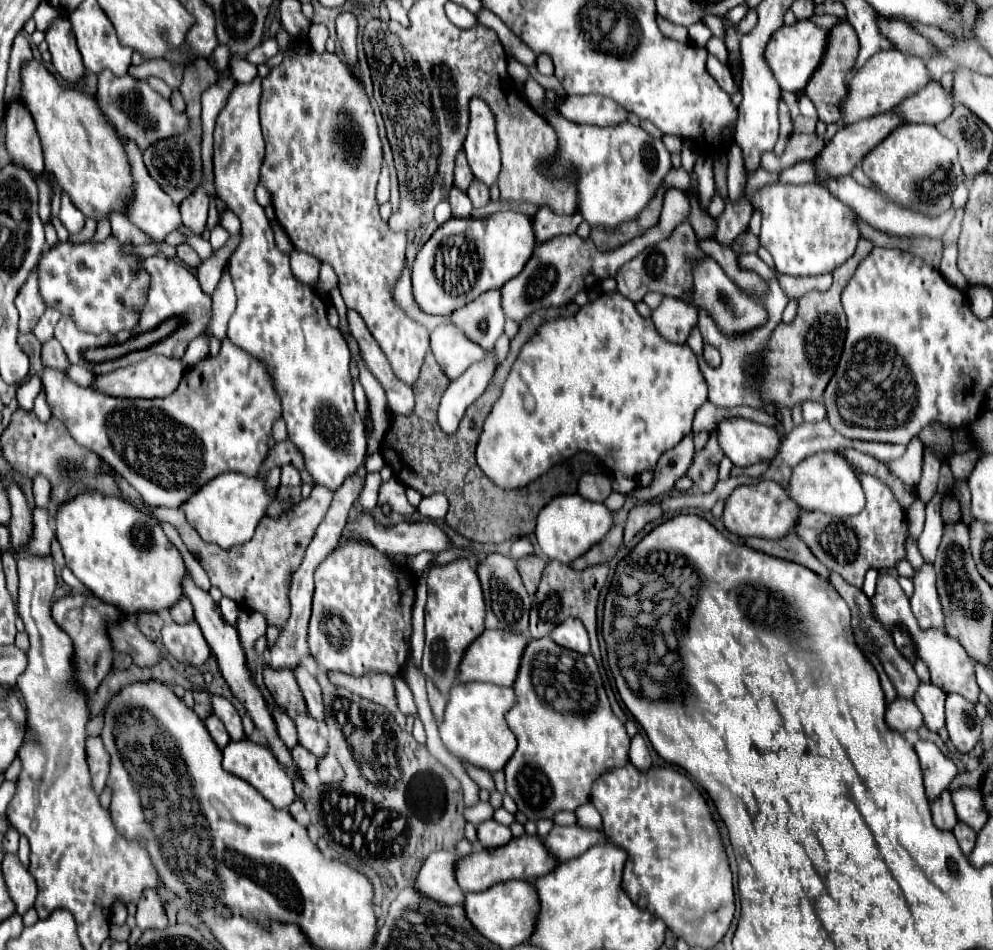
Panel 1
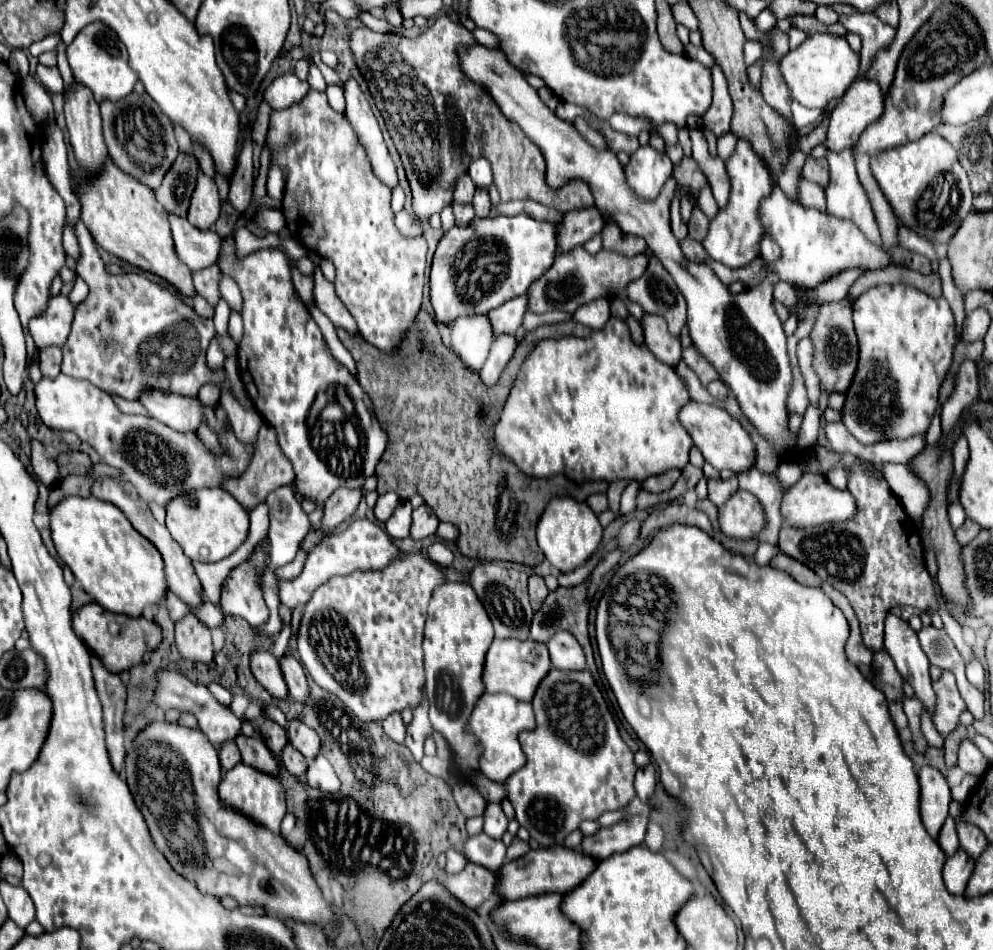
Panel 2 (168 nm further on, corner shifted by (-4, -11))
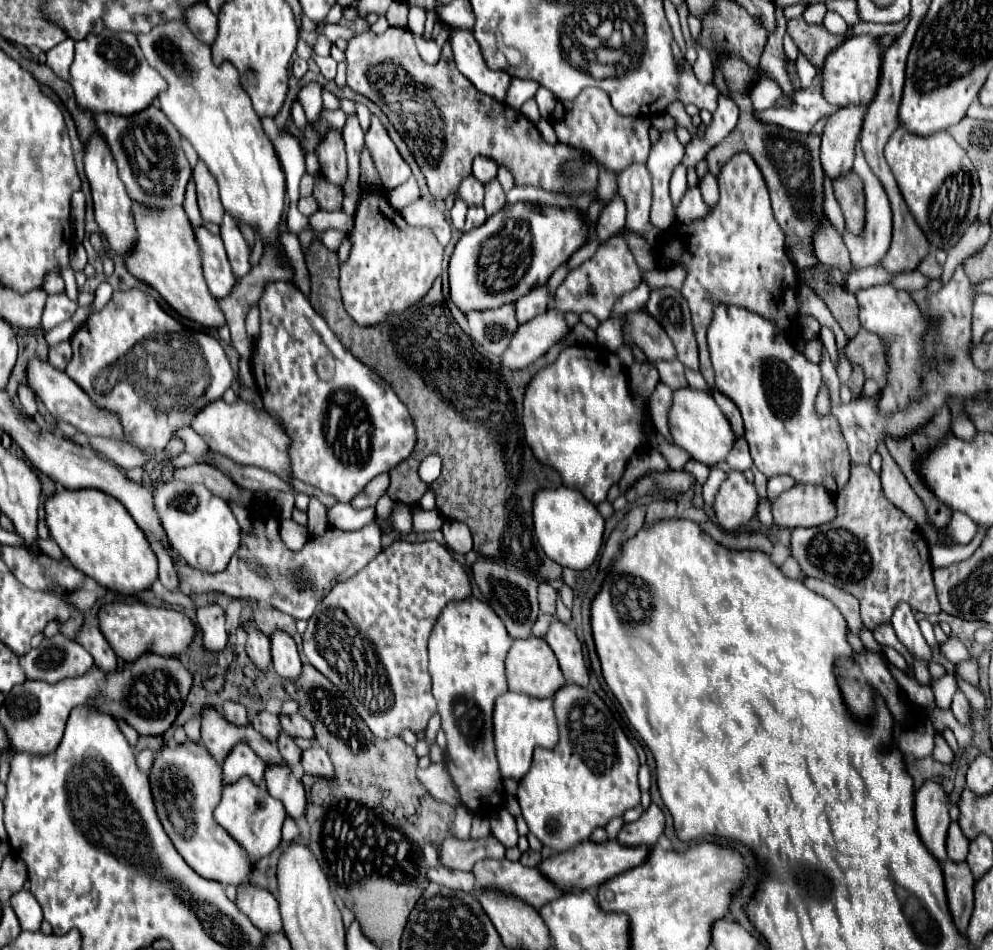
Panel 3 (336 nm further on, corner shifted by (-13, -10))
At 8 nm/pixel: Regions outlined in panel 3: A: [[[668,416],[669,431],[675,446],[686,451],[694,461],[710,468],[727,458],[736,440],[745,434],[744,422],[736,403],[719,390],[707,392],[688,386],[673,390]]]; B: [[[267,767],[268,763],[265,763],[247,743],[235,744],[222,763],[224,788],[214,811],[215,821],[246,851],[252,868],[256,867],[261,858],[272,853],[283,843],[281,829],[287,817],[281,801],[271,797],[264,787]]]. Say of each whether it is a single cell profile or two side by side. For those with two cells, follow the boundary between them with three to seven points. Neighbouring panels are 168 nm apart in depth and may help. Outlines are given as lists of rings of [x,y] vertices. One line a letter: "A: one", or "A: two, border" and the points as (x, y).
A: two, border (712, 392), (714, 402), (727, 419), (736, 439)
B: two, border (224, 785), (235, 782), (239, 778), (248, 777), (263, 787)

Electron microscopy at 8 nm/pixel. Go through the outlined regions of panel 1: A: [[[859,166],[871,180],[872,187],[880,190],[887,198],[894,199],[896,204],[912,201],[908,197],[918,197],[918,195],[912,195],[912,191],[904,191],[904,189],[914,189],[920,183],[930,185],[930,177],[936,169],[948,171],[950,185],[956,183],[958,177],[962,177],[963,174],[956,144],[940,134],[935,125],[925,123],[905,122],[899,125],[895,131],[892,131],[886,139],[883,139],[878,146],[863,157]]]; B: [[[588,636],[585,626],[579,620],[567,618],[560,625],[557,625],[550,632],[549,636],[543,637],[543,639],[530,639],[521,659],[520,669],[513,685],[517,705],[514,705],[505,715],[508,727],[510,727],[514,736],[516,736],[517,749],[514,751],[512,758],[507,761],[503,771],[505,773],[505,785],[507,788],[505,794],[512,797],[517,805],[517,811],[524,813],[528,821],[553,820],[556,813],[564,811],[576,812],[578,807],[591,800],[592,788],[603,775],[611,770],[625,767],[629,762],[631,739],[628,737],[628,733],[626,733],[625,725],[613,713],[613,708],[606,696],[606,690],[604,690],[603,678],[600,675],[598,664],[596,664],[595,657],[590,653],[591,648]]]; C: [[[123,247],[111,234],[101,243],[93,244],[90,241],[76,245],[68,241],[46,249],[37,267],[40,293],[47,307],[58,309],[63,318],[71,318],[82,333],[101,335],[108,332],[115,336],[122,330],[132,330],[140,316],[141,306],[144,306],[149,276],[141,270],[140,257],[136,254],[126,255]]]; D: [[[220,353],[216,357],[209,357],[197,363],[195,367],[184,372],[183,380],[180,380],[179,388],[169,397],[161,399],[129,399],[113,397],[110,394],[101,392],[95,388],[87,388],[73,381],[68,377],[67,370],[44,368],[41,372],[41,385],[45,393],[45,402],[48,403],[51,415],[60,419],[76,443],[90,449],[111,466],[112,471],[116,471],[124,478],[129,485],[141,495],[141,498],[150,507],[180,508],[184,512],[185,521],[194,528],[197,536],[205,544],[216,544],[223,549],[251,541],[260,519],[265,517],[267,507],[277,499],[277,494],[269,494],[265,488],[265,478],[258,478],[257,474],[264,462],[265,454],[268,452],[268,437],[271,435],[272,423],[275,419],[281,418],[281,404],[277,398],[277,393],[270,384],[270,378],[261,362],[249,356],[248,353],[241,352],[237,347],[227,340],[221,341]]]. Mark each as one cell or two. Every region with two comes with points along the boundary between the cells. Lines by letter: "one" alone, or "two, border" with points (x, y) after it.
A: one
B: two, border (549, 635), (561, 647), (570, 648), (581, 653), (589, 653)
C: one
D: two, border (256, 476), (248, 476), (232, 471), (218, 474), (198, 488), (178, 507)

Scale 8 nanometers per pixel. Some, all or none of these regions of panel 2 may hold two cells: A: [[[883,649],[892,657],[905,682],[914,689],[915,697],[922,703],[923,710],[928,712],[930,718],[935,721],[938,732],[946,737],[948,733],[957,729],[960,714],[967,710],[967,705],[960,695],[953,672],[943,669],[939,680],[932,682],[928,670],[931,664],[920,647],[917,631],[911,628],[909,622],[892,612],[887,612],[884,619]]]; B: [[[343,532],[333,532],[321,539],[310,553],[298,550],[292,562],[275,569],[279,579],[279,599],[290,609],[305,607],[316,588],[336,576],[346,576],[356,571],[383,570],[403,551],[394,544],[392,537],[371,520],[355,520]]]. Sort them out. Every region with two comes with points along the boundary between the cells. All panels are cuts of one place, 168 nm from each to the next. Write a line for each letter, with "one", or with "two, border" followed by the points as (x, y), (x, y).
A: two, border (933, 682), (932, 686), (936, 697), (934, 719)
B: two, border (308, 553), (301, 572), (296, 577), (279, 581)

